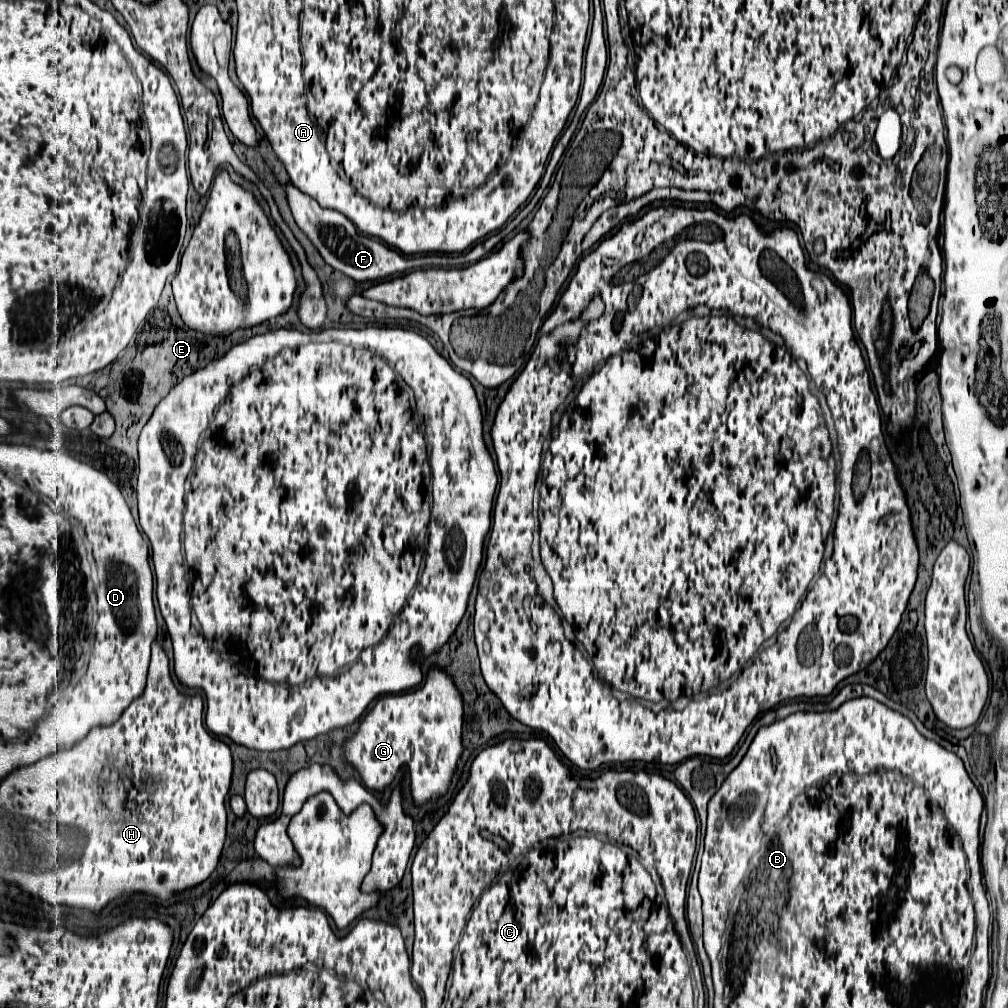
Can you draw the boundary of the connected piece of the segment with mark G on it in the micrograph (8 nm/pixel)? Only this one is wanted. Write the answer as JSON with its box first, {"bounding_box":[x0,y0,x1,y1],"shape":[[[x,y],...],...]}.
{"bounding_box":[344,670,462,804],"shape":[[[432,670],[422,688],[408,694],[384,696],[365,715],[358,734],[344,748],[344,758],[356,766],[368,788],[382,790],[396,774],[406,770],[414,802],[422,804],[446,792],[462,754],[462,696],[444,672]]]}

